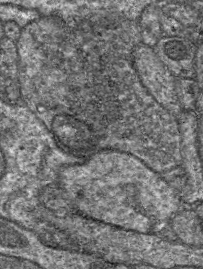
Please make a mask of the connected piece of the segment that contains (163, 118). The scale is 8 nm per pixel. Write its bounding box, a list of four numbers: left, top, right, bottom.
[16,16,181,174]

